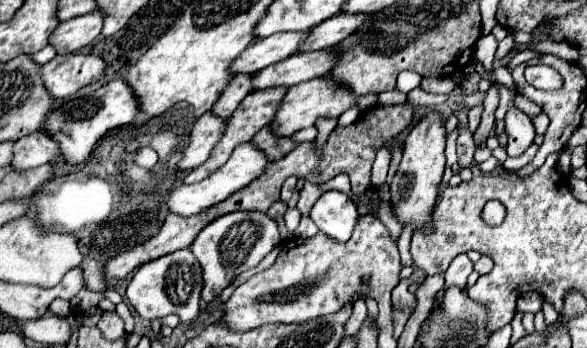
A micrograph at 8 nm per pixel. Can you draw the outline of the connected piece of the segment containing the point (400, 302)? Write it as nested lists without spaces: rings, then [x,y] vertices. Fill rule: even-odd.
[[[415,268],[415,272],[409,278],[401,280],[393,288],[393,306],[397,310],[409,308],[413,312],[415,310],[415,288],[421,286],[421,282],[425,282],[425,278],[427,278],[427,274],[423,270],[419,270],[419,268]]]

